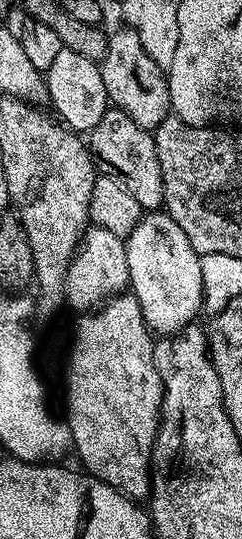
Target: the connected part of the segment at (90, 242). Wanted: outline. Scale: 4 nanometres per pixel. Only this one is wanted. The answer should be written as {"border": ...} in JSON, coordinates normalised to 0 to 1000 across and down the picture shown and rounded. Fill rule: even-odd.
{"border":[[[380,417],[347,432],[314,473],[293,481],[293,492],[277,495],[269,557],[310,575],[393,571],[446,553],[521,540],[537,521],[521,447],[450,430],[450,423]]]}

